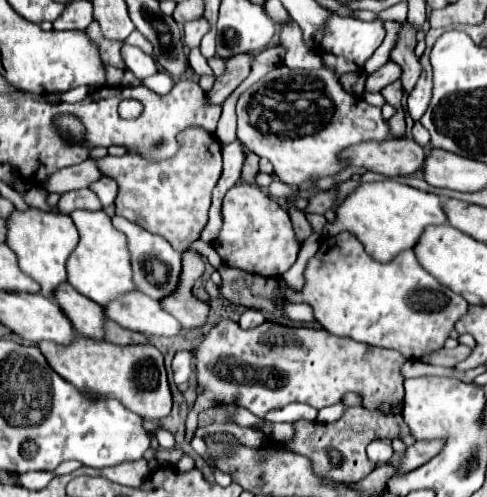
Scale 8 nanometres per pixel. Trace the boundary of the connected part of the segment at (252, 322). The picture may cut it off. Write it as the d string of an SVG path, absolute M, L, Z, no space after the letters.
M245 310L239 318L241 328L255 328L265 322L265 314L261 310Z

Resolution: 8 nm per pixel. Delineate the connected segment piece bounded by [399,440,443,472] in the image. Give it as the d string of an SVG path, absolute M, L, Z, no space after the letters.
M421 440L421 442L409 446L405 450L405 458L403 458L403 464L399 466L399 472L409 472L413 468L423 466L433 456L437 456L441 452L441 448L443 448L441 440Z

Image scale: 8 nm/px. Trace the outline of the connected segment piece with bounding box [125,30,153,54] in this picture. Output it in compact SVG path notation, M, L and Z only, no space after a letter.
M133 30L131 32L131 36L125 40L127 44L133 44L133 46L137 46L137 48L141 48L145 54L151 54L153 52L153 46L151 46L151 42L139 32L139 30Z

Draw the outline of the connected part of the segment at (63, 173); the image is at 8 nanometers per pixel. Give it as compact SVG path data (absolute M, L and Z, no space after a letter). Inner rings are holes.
M89 158L83 164L61 168L53 176L49 176L45 184L39 184L39 186L41 188L47 188L47 192L63 194L63 192L69 192L69 190L87 188L93 180L99 180L99 178L101 178L101 172L97 172L95 160Z

